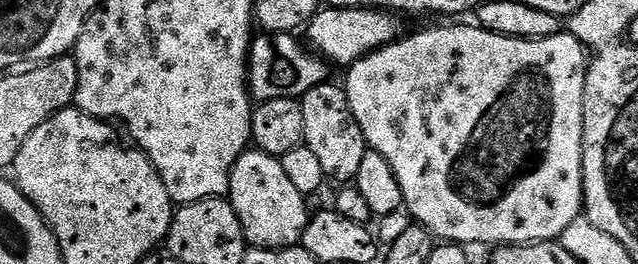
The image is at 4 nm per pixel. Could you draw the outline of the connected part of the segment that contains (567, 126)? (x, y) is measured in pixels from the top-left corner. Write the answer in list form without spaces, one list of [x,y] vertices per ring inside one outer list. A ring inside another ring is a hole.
[[[476,24],[470,26],[441,26],[439,28],[431,28],[429,30],[421,30],[417,34],[402,36],[391,45],[384,46],[382,49],[374,50],[363,60],[359,60],[355,65],[348,67],[349,74],[343,81],[343,89],[347,100],[351,104],[351,112],[355,112],[355,120],[359,120],[359,128],[363,128],[363,136],[365,137],[365,145],[370,150],[379,152],[379,156],[383,156],[383,160],[387,160],[387,164],[391,164],[391,168],[395,172],[395,180],[399,180],[399,188],[403,192],[403,200],[405,201],[404,209],[409,211],[410,219],[416,225],[421,226],[424,230],[433,233],[434,239],[440,240],[445,244],[460,244],[466,248],[474,248],[473,246],[489,246],[488,248],[496,248],[499,246],[514,246],[515,244],[523,244],[524,242],[551,242],[560,239],[561,233],[570,226],[577,218],[583,214],[583,112],[585,111],[585,72],[587,69],[587,47],[584,46],[579,39],[571,33],[562,32],[562,34],[549,34],[546,38],[532,38],[526,36],[523,38],[508,38],[502,34],[487,32]]]

